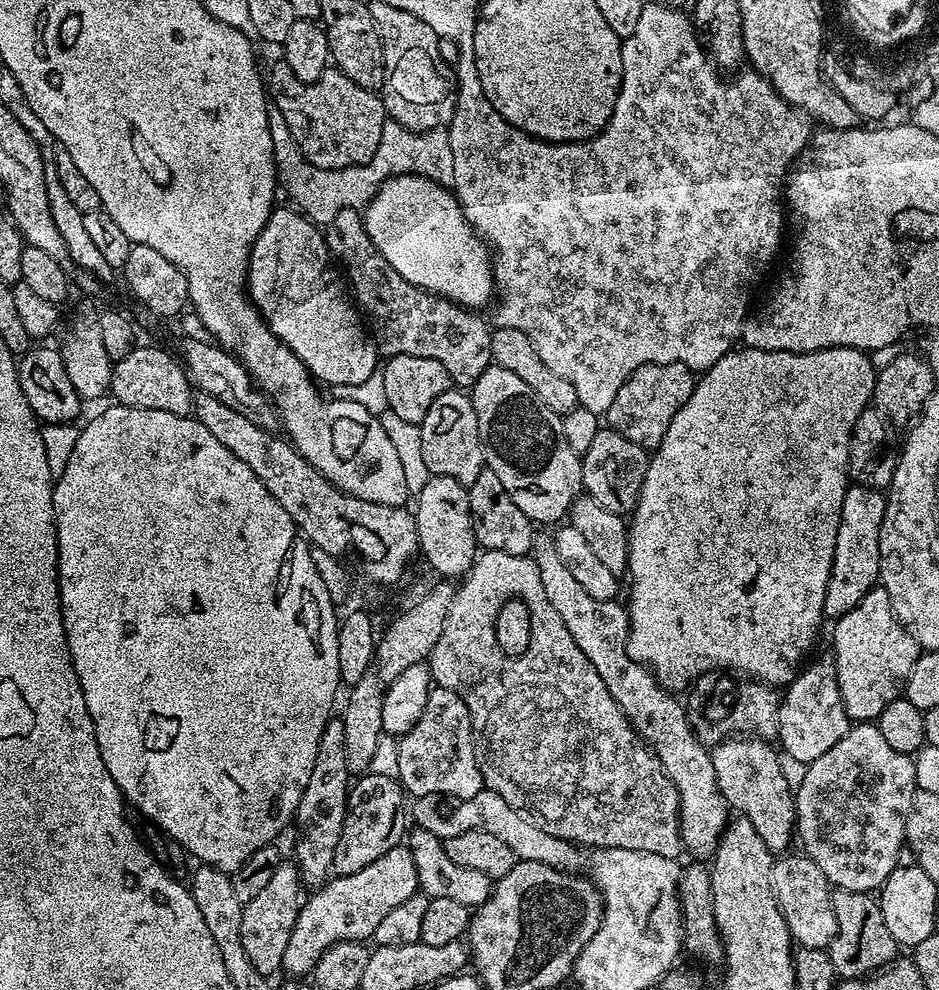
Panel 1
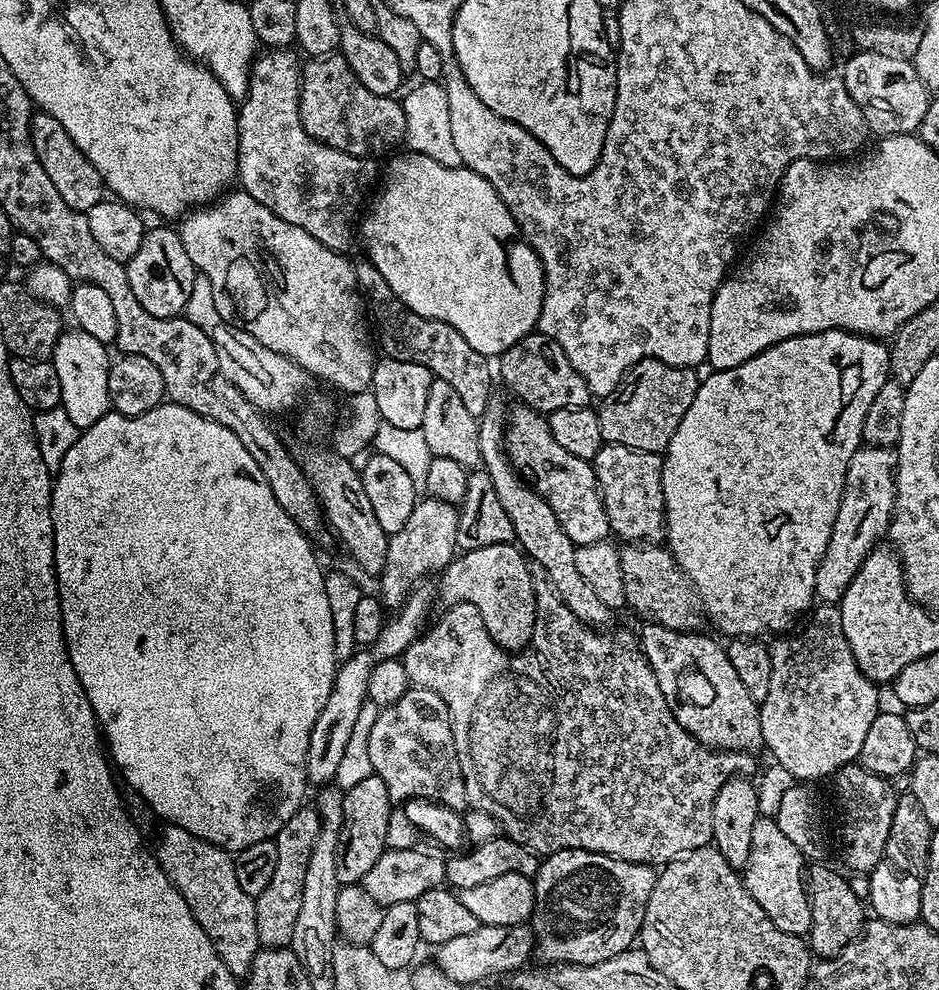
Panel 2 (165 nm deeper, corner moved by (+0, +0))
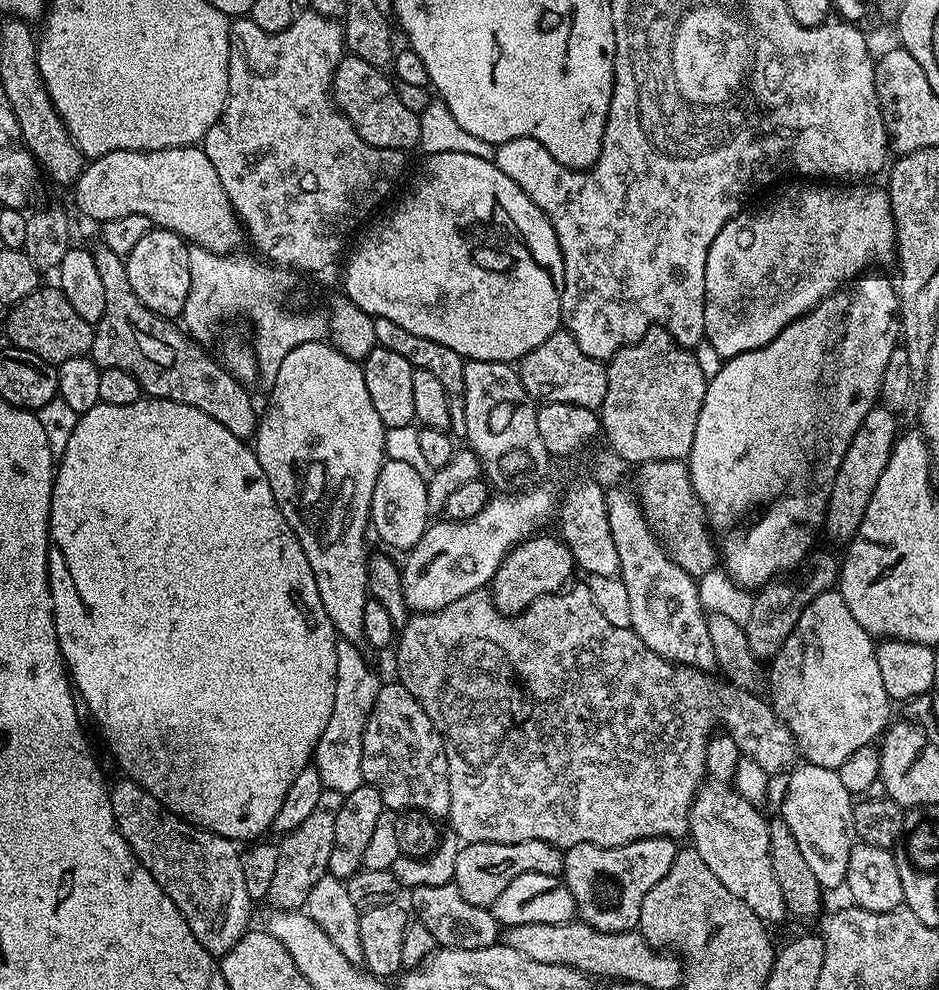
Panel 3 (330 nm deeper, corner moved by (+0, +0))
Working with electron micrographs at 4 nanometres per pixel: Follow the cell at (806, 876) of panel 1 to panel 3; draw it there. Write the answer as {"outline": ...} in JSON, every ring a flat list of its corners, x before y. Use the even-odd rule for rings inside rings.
{"outline":[[715,782,700,785,692,809,688,815,688,836,691,847,702,854,702,862,710,866,718,882,734,894,765,925,773,926,783,916,789,915,786,902,782,898,782,889,774,878,774,866,770,863,770,830,766,816,760,813,757,805,746,802,731,787]]}

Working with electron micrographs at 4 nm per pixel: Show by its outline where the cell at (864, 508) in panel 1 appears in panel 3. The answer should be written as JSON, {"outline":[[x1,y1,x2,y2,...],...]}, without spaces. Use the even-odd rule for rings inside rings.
{"outline":[[883,406,871,408,866,418,862,418,862,426,858,426,846,450,846,458,842,458,842,466,838,466,834,486,828,495,828,507,824,509,822,528,825,533,828,531,830,539,847,542,852,539,858,526,862,526,862,514,866,514,866,506,870,506,878,478,882,478,882,470,886,470,886,462,890,462,892,448,896,445,896,420,897,413]]}

